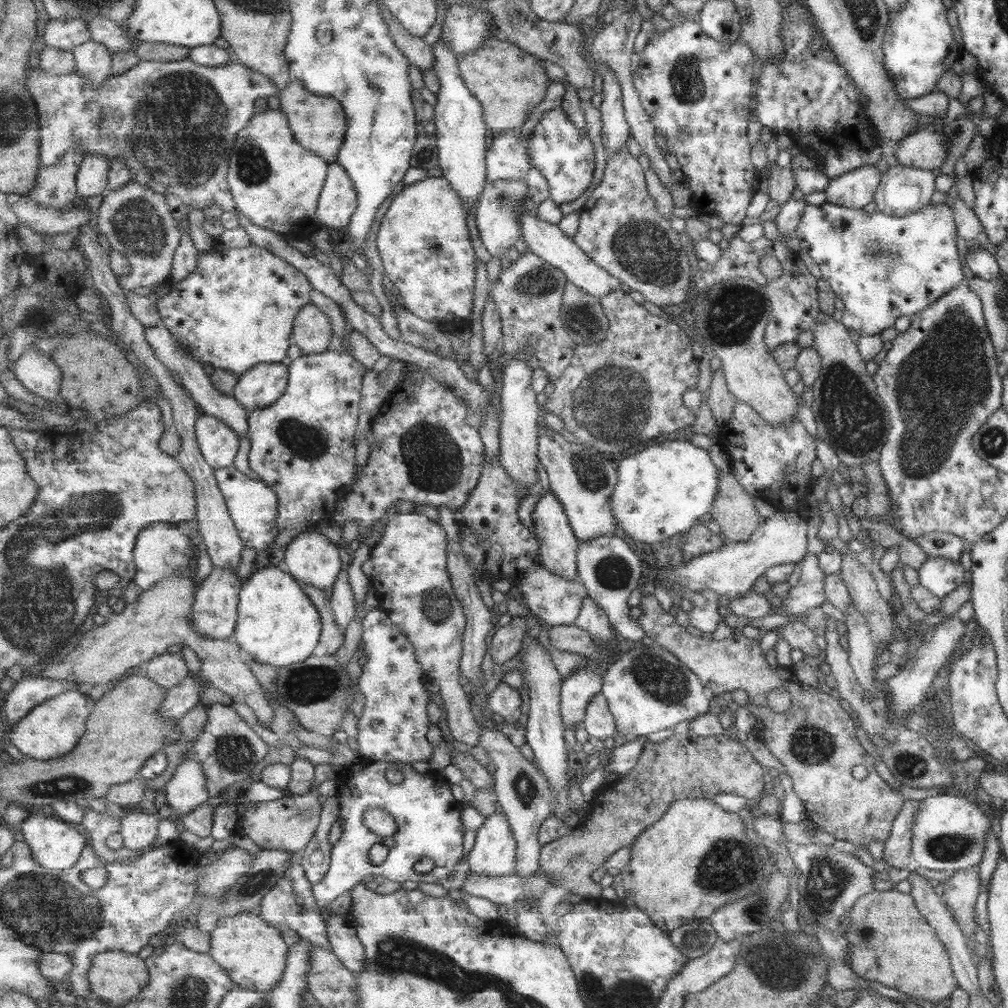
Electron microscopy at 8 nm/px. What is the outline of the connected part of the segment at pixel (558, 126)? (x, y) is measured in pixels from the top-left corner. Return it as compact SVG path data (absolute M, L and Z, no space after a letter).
M561 106L545 112L536 125L529 140L529 156L532 168L541 170L550 188L550 197L557 204L575 202L581 198L593 182L595 174L595 148L593 142L585 136L584 130L579 130L571 124L569 116Z

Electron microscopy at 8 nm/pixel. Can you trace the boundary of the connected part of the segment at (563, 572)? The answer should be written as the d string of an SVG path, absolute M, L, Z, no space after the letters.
M549 489L538 500L531 513L534 534L539 539L540 551L544 565L555 574L571 581L578 580L578 550L580 550L580 540L573 530L568 514L564 509L564 504L557 498L557 495Z

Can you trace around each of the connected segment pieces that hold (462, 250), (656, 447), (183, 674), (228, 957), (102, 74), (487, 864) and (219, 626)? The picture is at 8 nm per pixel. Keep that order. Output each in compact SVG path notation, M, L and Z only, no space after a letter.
M430 177L423 181L417 182L413 185L403 187L402 191L395 195L392 200L390 207L381 219L379 230L376 238L377 249L384 266L384 272L390 281L399 290L399 299L405 308L408 308L413 314L428 320L429 322L434 322L444 329L452 331L455 326L455 322L459 322L463 328L465 320L469 320L471 312L473 312L473 288L475 288L475 264L477 264L477 254L473 250L473 242L471 242L471 236L469 236L469 228L467 228L467 213L464 207L464 200L461 195L453 188L452 184L449 183L447 178Z
M672 440L649 444L642 451L617 459L618 483L613 493L612 505L619 533L629 541L640 540L651 546L661 541L688 532L700 516L712 508L718 492L718 470L707 451L694 446L690 441Z
M180 652L158 655L145 663L143 671L165 690L179 685L191 673Z
M256 911L251 915L249 913L222 917L217 922L217 926L210 932L212 936L212 949L209 954L218 962L221 963L221 966L225 967L225 970L232 976L233 982L239 986L247 987L252 991L268 991L271 990L283 977L285 969L287 968L288 961L288 946L285 944L285 940L283 940L283 936L281 936L281 931L277 930L275 927L272 927L271 923L268 923L261 915L259 915Z
M90 40L81 46L76 46L72 51L76 57L75 71L86 80L104 84L114 75L112 71L113 52L108 46Z
M498 811L486 817L485 824L476 832L476 842L468 853L468 862L475 875L487 877L505 877L515 874L518 864L518 842L509 819Z
M213 566L211 574L196 592L195 605L193 605L193 626L201 636L227 639L236 634L242 586L237 570Z

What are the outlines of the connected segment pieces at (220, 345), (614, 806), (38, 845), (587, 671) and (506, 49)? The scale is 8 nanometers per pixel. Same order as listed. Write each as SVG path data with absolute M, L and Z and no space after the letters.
M217 245L207 253L200 253L195 270L185 279L169 283L169 292L156 299L156 305L163 325L176 340L190 346L197 362L209 362L241 377L255 365L283 362L287 358L297 313L311 303L313 289L307 274L264 247L225 249Z
M688 731L679 736L673 735L664 742L645 743L637 766L629 774L621 775L613 782L602 783L598 795L589 806L589 815L585 823L570 829L565 836L543 845L539 872L550 878L553 886L578 894L583 900L600 897L603 886L593 881L593 872L601 869L611 854L625 846L632 846L644 830L664 816L672 802L689 797L713 799L719 792L750 799L761 796L765 789L763 768L751 757L751 753L741 742L729 734L701 737Z
M39 816L25 820L19 831L32 846L36 860L48 869L67 870L77 866L81 853L89 844L71 823Z
M582 668L564 680L562 686L562 715L566 730L574 732L575 725L584 723L589 703L602 692L604 677L591 668Z
M501 37L488 38L475 52L458 57L461 76L472 93L480 99L488 128L495 132L521 128L547 96L550 79L539 58Z

